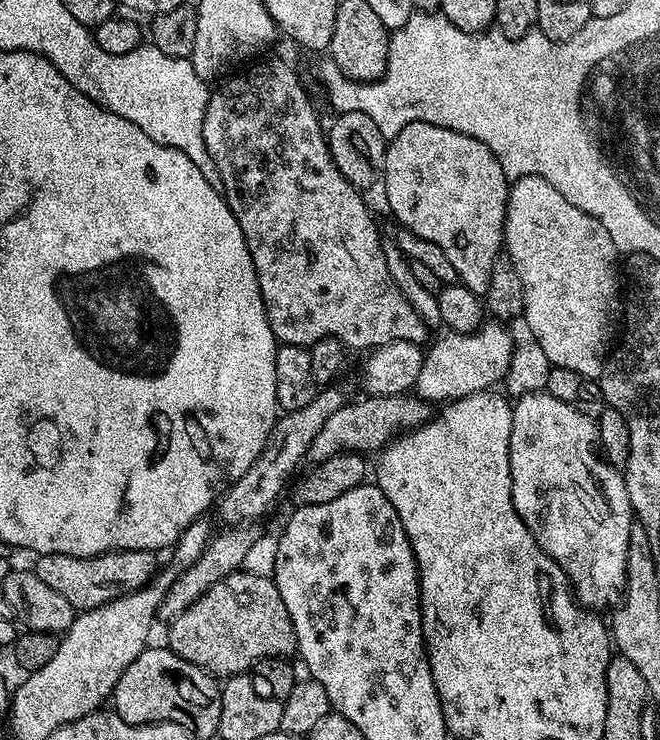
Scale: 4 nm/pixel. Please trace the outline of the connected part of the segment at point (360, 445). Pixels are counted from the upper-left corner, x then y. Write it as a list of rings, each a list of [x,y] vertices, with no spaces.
[[[405,394],[403,396],[369,396],[365,395],[364,400],[345,402],[330,418],[326,418],[326,423],[322,425],[322,430],[310,442],[310,450],[306,457],[309,465],[315,466],[323,464],[325,460],[333,460],[335,456],[340,456],[344,452],[355,452],[357,454],[379,453],[385,446],[392,443],[398,436],[411,432],[412,429],[425,424],[434,415],[434,408],[429,401],[421,400],[415,394]]]

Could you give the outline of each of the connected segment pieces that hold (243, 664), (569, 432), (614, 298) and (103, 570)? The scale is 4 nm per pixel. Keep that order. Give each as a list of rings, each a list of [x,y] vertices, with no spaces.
[[[241,570],[222,578],[222,582],[214,582],[202,598],[167,625],[167,647],[217,678],[238,676],[259,660],[271,656],[288,658],[296,652],[294,626],[275,579],[248,571]]]
[[[543,390],[521,396],[512,404],[510,426],[510,478],[514,510],[526,522],[534,542],[568,575],[572,591],[589,610],[611,609],[621,603],[626,578],[626,546],[634,513],[626,494],[626,482],[619,467],[612,467],[598,451],[597,421],[578,414],[574,406],[558,402]]]
[[[523,176],[521,180],[511,181],[508,190],[503,251],[514,262],[518,278],[522,278],[522,318],[530,322],[530,330],[534,330],[534,338],[538,338],[538,346],[542,346],[549,365],[599,381],[622,320],[622,280],[616,277],[618,253],[614,238],[606,234],[606,226],[598,218],[578,210],[578,206],[570,206],[546,178]]]
[[[113,550],[97,556],[71,556],[70,554],[46,554],[35,557],[34,569],[47,586],[70,602],[80,612],[114,602],[131,592],[137,592],[157,575],[157,553],[146,550]]]

